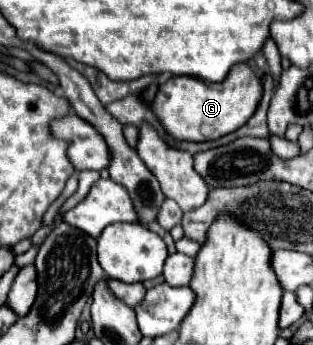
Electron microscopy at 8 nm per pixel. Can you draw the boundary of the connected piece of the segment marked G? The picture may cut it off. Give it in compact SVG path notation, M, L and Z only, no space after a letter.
M234 65L228 79L210 85L196 77L170 77L156 93L152 111L164 131L176 141L214 141L242 127L258 107L262 97L262 81L250 65Z

